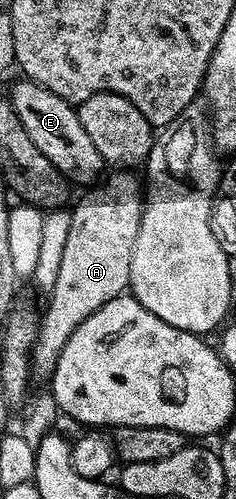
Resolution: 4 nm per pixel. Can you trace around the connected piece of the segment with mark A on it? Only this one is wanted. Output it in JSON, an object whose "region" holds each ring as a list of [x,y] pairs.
{"region":[[[128,178],[104,185],[89,189],[85,193],[89,194],[77,204],[76,210],[71,211],[70,232],[66,232],[66,249],[62,251],[62,268],[58,268],[58,280],[47,293],[48,307],[44,312],[42,310],[34,349],[35,369],[40,369],[44,376],[56,371],[62,348],[66,348],[66,340],[74,336],[78,324],[94,316],[102,304],[121,297],[129,289],[130,260],[134,257],[134,240],[138,240],[142,198],[139,193],[136,195]]]}

